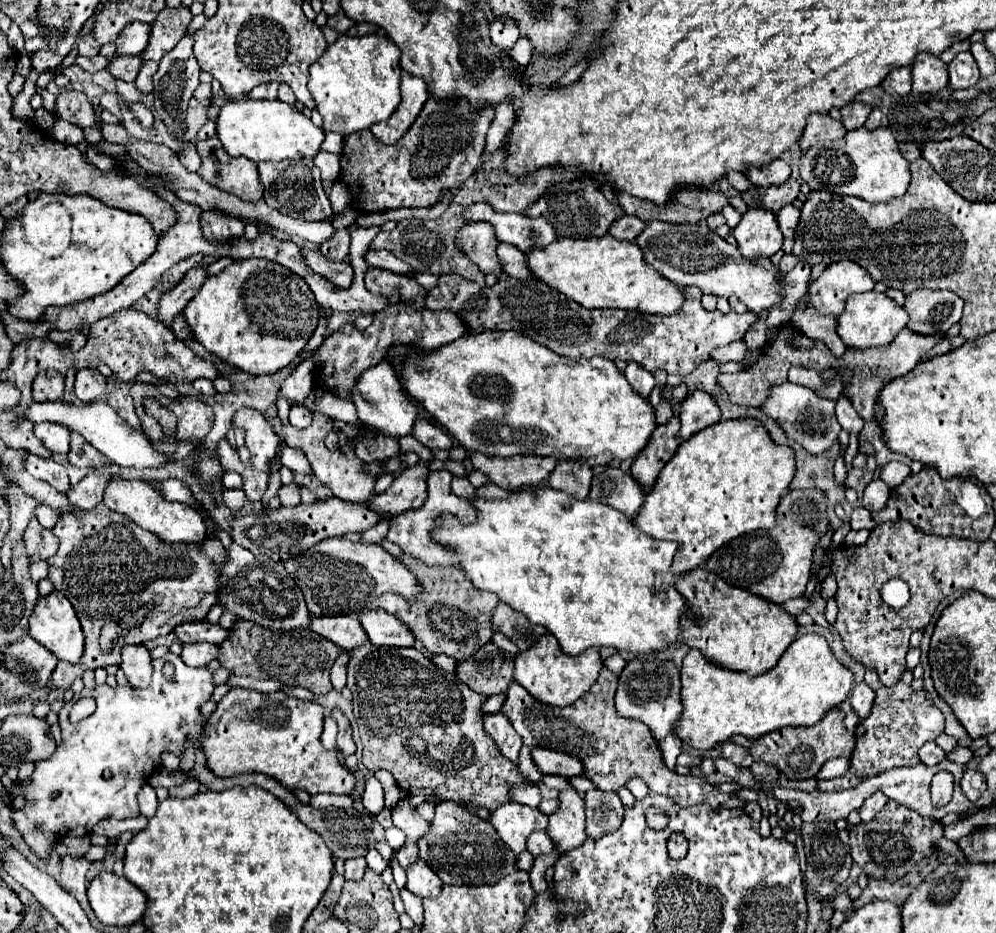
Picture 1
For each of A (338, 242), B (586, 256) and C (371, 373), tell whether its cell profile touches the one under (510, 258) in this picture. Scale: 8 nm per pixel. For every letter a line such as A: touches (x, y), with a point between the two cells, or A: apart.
A: apart
B: touches (527, 267)
C: apart

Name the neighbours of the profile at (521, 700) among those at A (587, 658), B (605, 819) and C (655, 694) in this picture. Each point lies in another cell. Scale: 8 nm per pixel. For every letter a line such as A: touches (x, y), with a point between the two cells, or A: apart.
A: touches (554, 704)
B: touches (604, 790)
C: touches (630, 719)

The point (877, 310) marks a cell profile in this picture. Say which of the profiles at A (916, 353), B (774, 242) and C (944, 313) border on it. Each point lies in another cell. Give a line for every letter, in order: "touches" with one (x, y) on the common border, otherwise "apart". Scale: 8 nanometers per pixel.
A: touches (877, 346)
B: apart
C: touches (906, 315)

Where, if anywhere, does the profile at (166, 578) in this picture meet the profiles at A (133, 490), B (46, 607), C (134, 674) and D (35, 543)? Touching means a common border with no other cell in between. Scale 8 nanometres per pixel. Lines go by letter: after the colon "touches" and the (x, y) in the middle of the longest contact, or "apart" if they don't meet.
A: touches (146, 530)
B: touches (79, 624)
C: touches (123, 647)
D: touches (58, 544)

